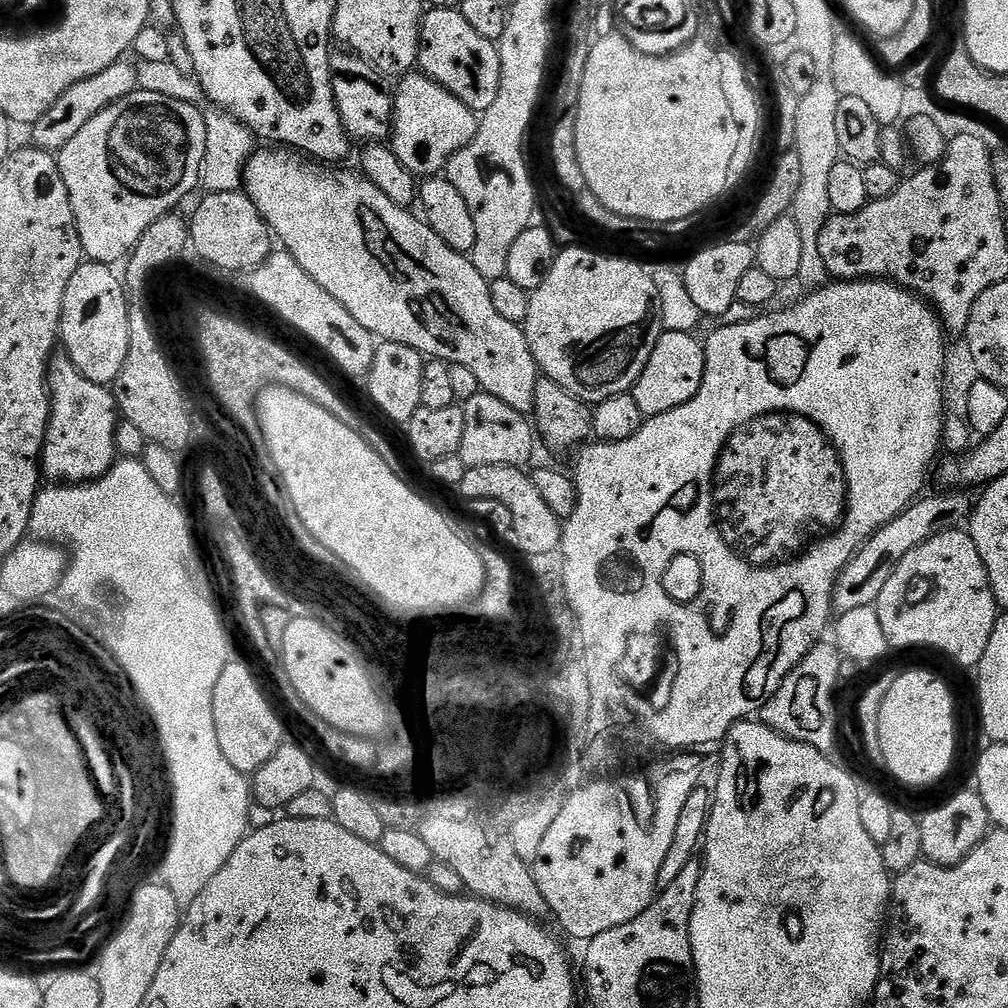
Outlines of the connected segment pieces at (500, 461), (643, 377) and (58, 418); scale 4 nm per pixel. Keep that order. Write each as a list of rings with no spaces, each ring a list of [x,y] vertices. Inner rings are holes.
[[[481,391],[474,398],[463,401],[464,429],[458,459],[465,469],[474,466],[510,466],[523,469],[532,460],[532,451],[538,448],[534,424],[525,413],[498,402],[489,392]]]
[[[661,331],[654,350],[650,350],[650,362],[642,370],[631,394],[644,418],[666,414],[678,406],[686,406],[702,386],[704,377],[704,345],[691,332]]]
[[[64,354],[53,355],[48,365],[48,390],[52,394],[52,417],[44,443],[43,475],[52,479],[49,481],[66,484],[100,480],[118,459],[115,395],[105,385],[90,382]]]

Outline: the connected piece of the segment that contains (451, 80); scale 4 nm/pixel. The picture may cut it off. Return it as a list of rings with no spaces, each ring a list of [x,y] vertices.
[[[429,7],[425,11],[424,21],[420,24],[418,68],[474,113],[482,114],[494,106],[494,98],[498,98],[500,49],[493,41],[480,37],[457,9]]]

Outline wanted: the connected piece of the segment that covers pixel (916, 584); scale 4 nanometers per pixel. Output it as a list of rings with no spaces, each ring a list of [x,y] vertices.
[[[964,530],[940,532],[937,536],[932,536],[926,542],[919,544],[914,550],[910,550],[910,554],[906,554],[906,558],[902,558],[902,562],[898,562],[894,574],[890,574],[890,582],[886,582],[886,586],[882,586],[882,594],[878,594],[874,607],[878,619],[882,624],[882,631],[893,649],[937,648],[938,651],[945,652],[950,659],[957,660],[962,667],[968,668],[968,670],[975,669],[976,665],[979,664],[982,654],[986,650],[986,642],[990,642],[990,630],[994,630],[994,622],[998,615],[996,599],[990,590],[990,582],[988,581],[988,575],[986,574],[986,566],[978,554],[978,546],[974,546],[972,537]]]

